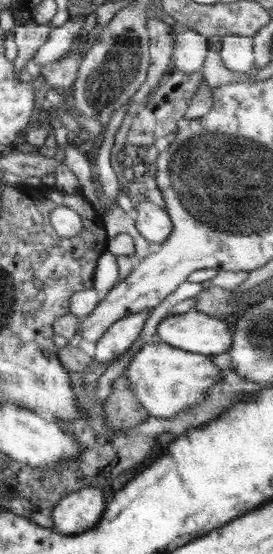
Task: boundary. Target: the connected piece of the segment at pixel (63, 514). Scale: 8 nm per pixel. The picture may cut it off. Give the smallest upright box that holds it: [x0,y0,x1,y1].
[53,488,105,536]

